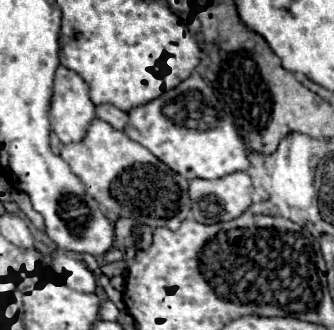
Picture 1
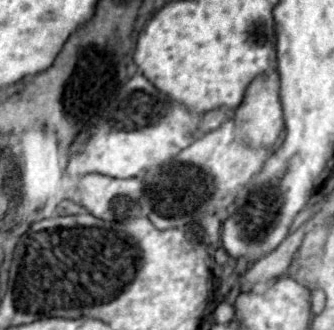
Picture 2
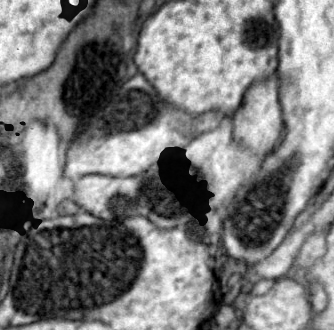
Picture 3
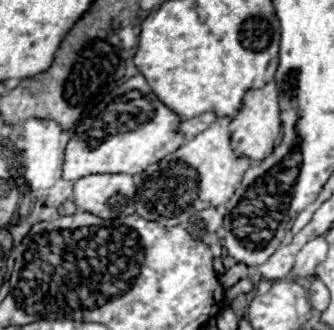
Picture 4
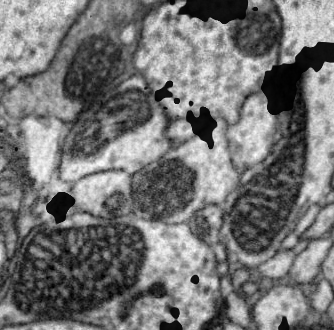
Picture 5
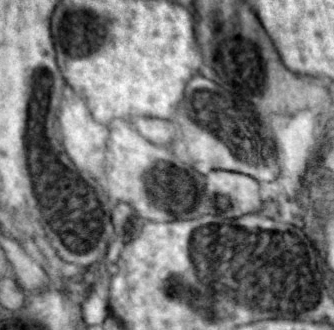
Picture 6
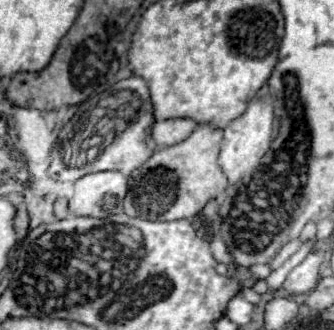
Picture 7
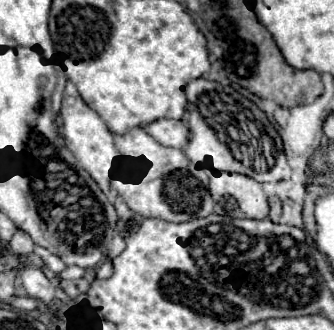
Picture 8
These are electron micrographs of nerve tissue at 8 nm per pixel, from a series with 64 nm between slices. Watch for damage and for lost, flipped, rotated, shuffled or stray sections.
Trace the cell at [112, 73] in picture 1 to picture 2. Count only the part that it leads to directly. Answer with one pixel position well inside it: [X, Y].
[201, 52]

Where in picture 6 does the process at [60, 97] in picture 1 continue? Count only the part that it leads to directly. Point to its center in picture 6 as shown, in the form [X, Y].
[85, 141]

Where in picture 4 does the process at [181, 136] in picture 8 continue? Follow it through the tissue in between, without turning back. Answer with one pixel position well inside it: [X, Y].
[195, 126]

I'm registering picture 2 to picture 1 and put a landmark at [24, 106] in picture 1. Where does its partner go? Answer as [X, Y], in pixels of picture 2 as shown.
[309, 106]

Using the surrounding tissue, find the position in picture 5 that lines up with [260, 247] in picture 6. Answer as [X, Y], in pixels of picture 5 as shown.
[73, 247]

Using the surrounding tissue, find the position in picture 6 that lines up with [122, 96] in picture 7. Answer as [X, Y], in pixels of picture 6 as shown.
[211, 96]

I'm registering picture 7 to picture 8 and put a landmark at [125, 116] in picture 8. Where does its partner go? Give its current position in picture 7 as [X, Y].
[208, 116]

